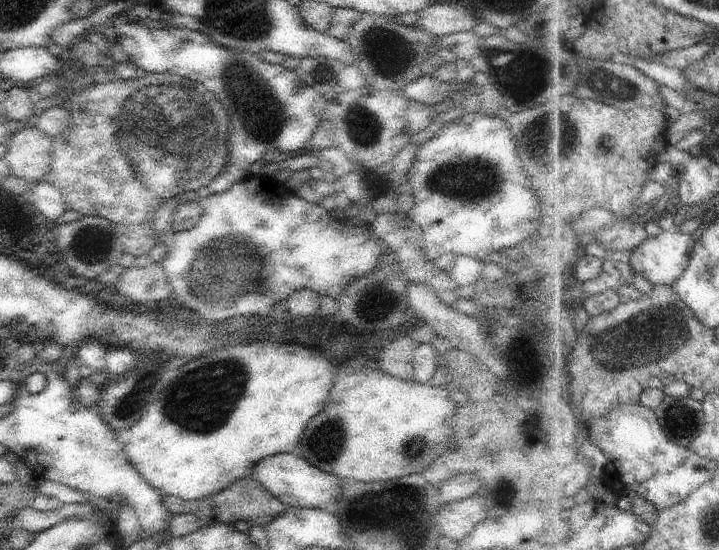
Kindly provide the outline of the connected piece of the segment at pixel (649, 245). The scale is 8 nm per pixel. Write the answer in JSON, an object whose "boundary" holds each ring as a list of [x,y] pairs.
{"boundary":[[[680,229],[664,231],[658,236],[648,238],[644,244],[634,249],[629,263],[636,274],[642,274],[654,286],[674,285],[688,270],[698,239],[699,234],[684,234]]]}

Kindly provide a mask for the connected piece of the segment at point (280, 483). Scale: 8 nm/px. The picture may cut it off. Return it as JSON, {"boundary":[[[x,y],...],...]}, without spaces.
{"boundary":[[[292,453],[274,454],[262,458],[256,464],[251,476],[287,507],[328,509],[328,506],[334,504],[340,496],[339,477],[308,464],[304,458],[294,456]]]}

